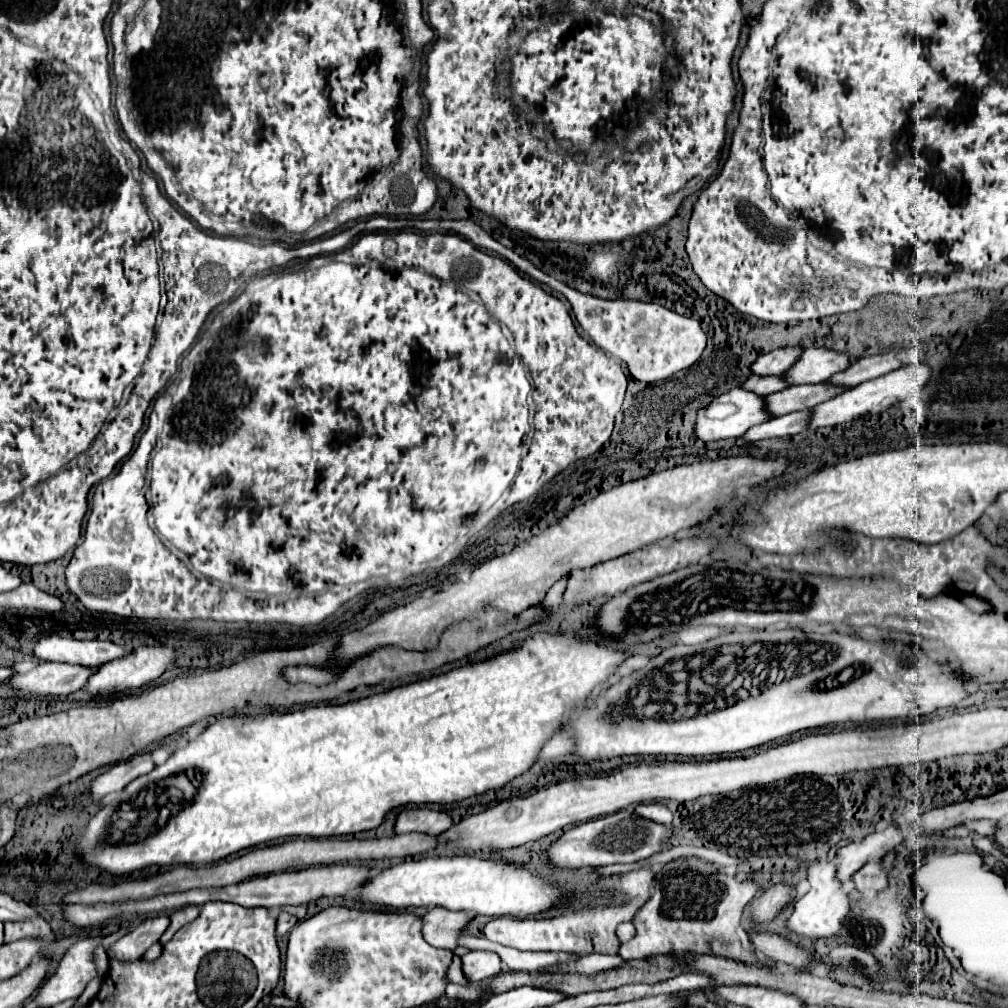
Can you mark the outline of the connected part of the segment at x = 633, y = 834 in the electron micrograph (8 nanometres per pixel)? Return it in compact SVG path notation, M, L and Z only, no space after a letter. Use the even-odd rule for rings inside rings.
M654 802L654 804L636 806L636 814L628 812L628 810L620 810L620 812L614 812L610 816L596 818L596 820L590 820L590 822L584 822L580 826L566 830L546 850L548 862L560 870L578 870L584 866L598 868L598 866L608 866L608 864L638 862L638 860L644 860L644 858L656 854L660 850L662 836L668 834L666 828L672 826L672 812L664 804ZM650 820L656 824L652 824Z

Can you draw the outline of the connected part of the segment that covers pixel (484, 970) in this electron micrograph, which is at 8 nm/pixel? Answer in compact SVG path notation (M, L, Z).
M468 952L462 956L462 970L468 984L480 984L502 970L500 958L492 952Z

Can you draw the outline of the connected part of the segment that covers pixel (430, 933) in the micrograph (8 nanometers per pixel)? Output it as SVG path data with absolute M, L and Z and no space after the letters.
M432 908L424 916L422 936L434 948L448 948L454 950L458 944L460 930L470 922L468 912L450 912L444 908Z

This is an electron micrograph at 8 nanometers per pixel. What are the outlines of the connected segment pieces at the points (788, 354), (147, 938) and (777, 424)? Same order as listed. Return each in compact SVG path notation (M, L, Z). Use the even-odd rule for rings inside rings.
M778 348L774 352L758 356L750 370L756 376L780 376L792 366L792 360L796 360L800 352L802 352L800 348Z
M156 916L156 918L144 920L138 928L134 928L126 936L122 936L112 946L108 956L118 958L118 960L134 960L134 958L144 956L144 952L160 940L160 936L168 928L168 924L170 924L168 916Z
M790 412L784 416L776 416L764 424L752 426L748 432L744 432L742 440L746 442L756 442L756 440L764 440L764 438L782 438L782 436L792 436L798 434L804 428L804 424L808 422L808 412Z

